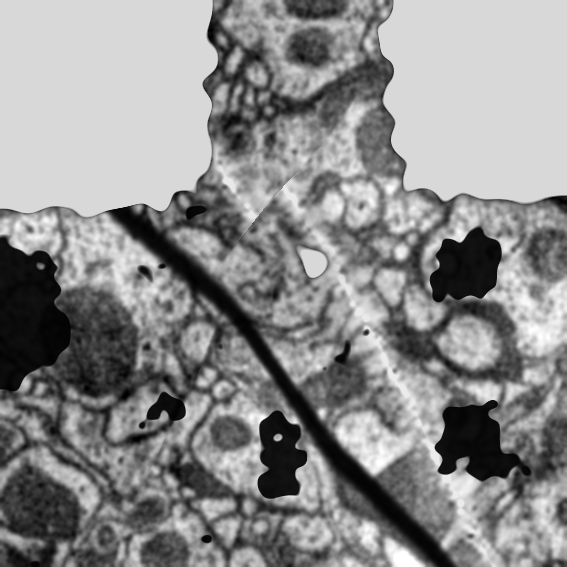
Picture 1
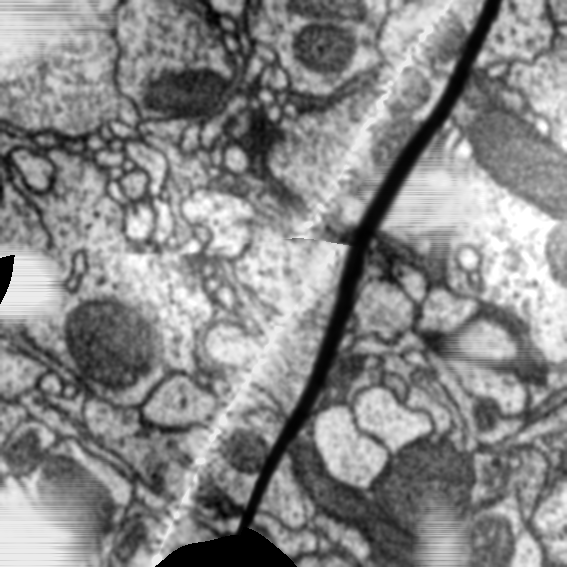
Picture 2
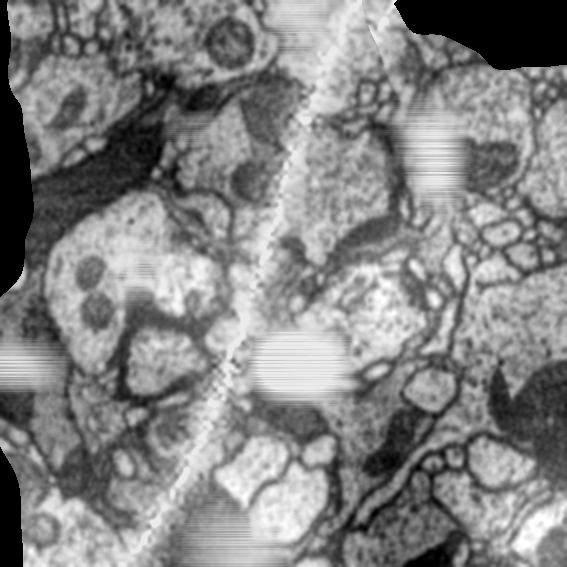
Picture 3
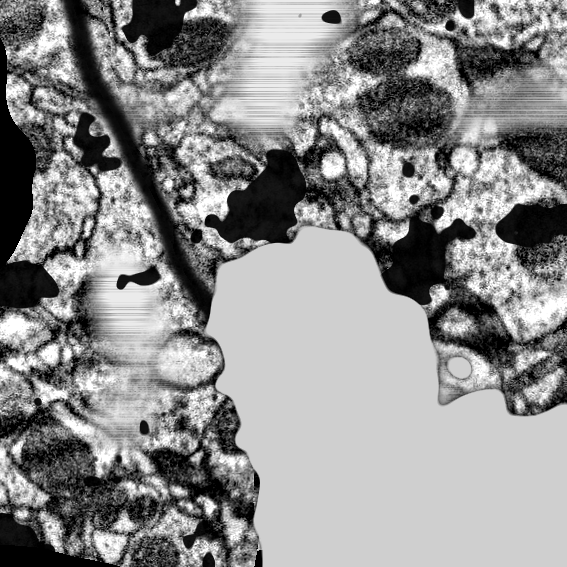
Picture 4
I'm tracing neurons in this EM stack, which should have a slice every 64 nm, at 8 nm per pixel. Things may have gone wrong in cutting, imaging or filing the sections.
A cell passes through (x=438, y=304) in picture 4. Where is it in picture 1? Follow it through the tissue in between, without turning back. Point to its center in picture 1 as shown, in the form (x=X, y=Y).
(x=425, y=315)

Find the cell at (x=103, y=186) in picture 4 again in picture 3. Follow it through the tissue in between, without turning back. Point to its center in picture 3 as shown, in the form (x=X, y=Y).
(x=546, y=412)

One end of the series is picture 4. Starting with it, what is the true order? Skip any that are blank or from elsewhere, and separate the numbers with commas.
4, 2, 1, 3

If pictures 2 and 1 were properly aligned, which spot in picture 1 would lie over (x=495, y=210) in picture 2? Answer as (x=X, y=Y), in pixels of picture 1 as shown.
(x=514, y=210)

